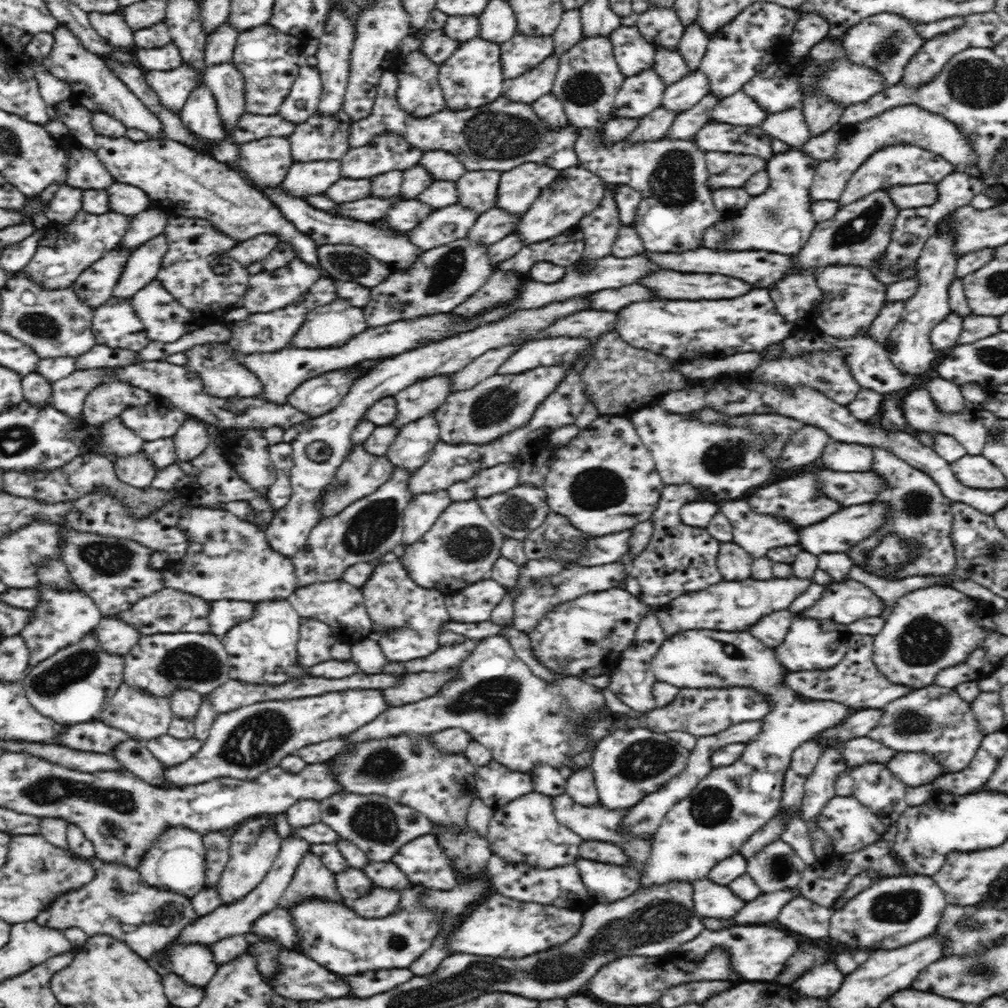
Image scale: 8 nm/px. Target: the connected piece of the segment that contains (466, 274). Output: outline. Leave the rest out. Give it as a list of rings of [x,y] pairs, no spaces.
[[[465,237],[424,251],[412,266],[391,273],[384,282],[369,288],[370,300],[362,307],[367,328],[392,324],[398,320],[412,320],[418,316],[451,312],[470,298],[494,272],[487,256],[488,248],[490,246],[472,243]]]

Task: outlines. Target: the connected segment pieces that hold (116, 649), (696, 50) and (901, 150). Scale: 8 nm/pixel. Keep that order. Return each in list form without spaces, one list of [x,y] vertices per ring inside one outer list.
[[[116,616],[104,617],[95,630],[94,638],[102,651],[110,655],[128,654],[142,637],[142,633],[138,633],[134,627]]]
[[[697,20],[690,26],[686,26],[679,40],[677,51],[685,58],[688,70],[694,71],[699,68],[710,40],[709,34],[703,31]]]
[[[889,145],[870,155],[852,174],[837,203],[840,207],[846,206],[875,190],[890,189],[897,185],[938,184],[954,170],[954,165],[948,159],[916,145]]]

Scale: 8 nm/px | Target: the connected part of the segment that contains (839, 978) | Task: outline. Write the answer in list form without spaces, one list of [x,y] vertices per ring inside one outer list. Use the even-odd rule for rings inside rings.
[[[826,962],[802,974],[800,980],[795,980],[792,986],[798,988],[798,992],[802,992],[804,996],[828,998],[842,986],[842,982],[844,982],[844,974],[836,968],[834,962]]]

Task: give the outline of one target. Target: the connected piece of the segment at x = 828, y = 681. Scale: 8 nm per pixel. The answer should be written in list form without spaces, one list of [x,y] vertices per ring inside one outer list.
[[[850,634],[848,651],[844,659],[836,666],[828,670],[787,672],[784,681],[794,693],[798,693],[805,700],[832,700],[855,711],[882,709],[892,700],[906,696],[908,692],[912,692],[915,688],[890,682],[874,664],[873,654],[872,636]]]

